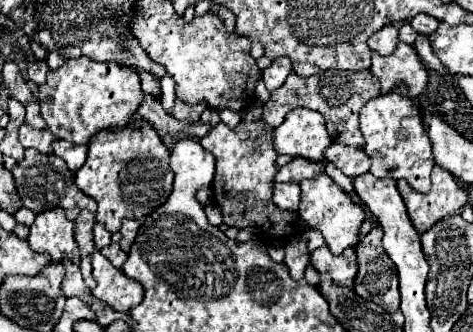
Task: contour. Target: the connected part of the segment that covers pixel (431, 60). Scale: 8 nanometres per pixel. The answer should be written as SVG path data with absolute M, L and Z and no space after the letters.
M417 35L417 39L415 39L415 49L417 49L419 57L421 57L421 59L431 67L431 69L435 69L435 71L439 71L439 73L449 73L447 69L443 69L443 67L439 65L439 59L433 55L431 45L429 45L429 41L427 41L425 37Z

